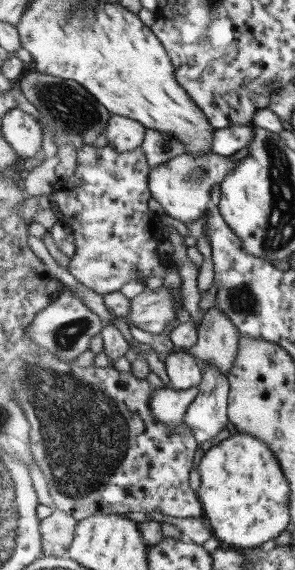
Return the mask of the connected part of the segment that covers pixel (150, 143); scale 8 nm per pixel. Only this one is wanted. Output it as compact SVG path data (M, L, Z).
M147 129L144 143L141 146L147 153L148 164L151 172L156 167L164 165L177 156L187 154L187 146L180 139L175 139L158 129Z

